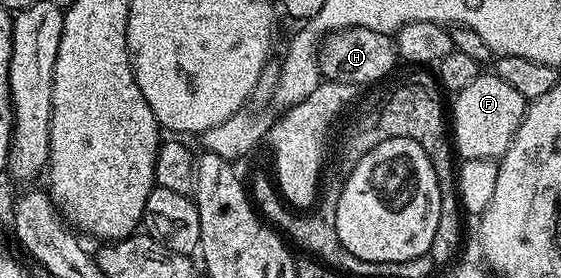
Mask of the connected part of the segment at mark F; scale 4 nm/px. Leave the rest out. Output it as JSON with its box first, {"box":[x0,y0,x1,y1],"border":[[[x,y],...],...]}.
{"box":[449,73,528,161],"border":[[[481,73],[476,79],[469,81],[465,89],[454,92],[453,99],[455,99],[455,104],[452,107],[450,104],[449,107],[449,127],[453,132],[453,147],[458,158],[460,160],[489,159],[492,161],[502,159],[504,153],[507,152],[507,146],[513,141],[521,125],[524,113],[527,112],[528,100],[523,99],[521,93],[513,89],[513,85],[501,81],[501,77],[494,73],[488,73],[488,75]]]}

